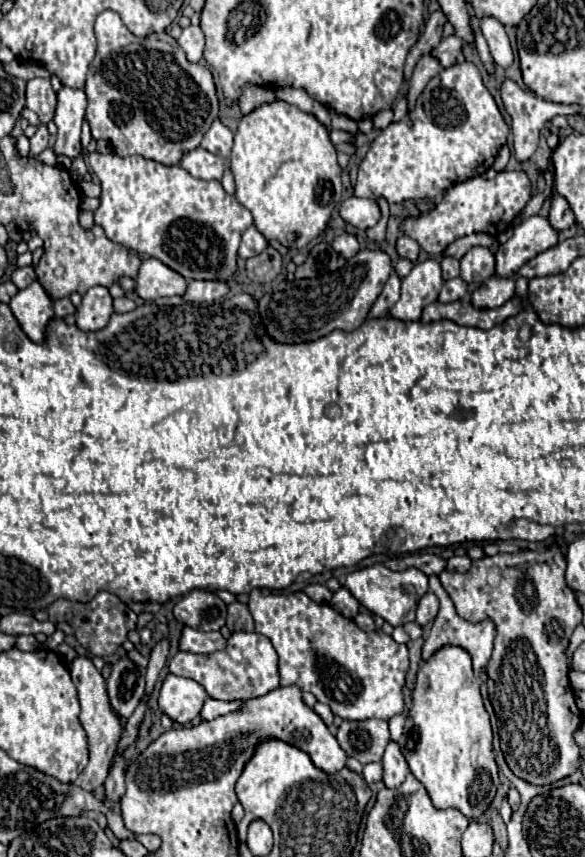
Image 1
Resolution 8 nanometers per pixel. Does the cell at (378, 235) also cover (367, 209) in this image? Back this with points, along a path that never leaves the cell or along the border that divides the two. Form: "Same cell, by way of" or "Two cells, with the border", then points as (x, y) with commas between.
Two cells, with the border (364, 230), (367, 230), (369, 227), (374, 227), (381, 220), (382, 211), (380, 205), (376, 202), (376, 200)

